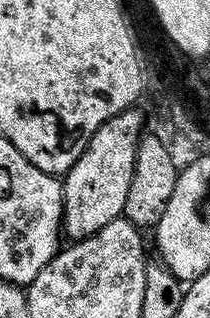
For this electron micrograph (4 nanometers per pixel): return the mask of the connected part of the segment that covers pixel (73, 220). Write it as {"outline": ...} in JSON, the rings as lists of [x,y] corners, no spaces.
{"outline":[[[130,107],[119,115],[107,119],[107,123],[103,123],[99,127],[99,131],[95,131],[95,135],[91,135],[83,155],[79,155],[77,162],[69,168],[68,173],[64,174],[61,186],[61,194],[63,195],[61,223],[64,236],[70,242],[81,241],[84,237],[95,235],[95,231],[99,231],[99,227],[107,227],[107,223],[111,223],[116,217],[124,214],[127,191],[131,188],[131,175],[135,171],[137,145],[141,142],[143,130],[147,125],[147,117],[145,119],[139,110],[140,108]]]}

